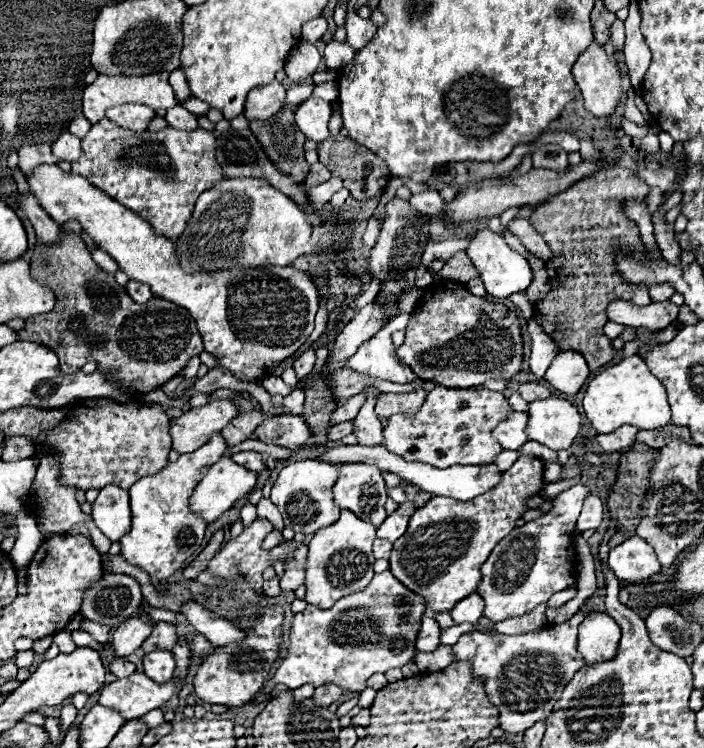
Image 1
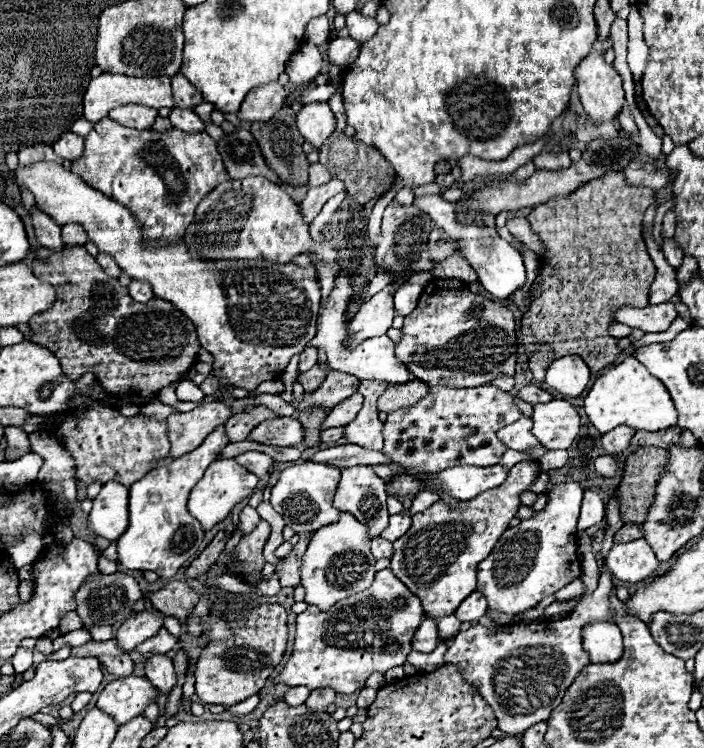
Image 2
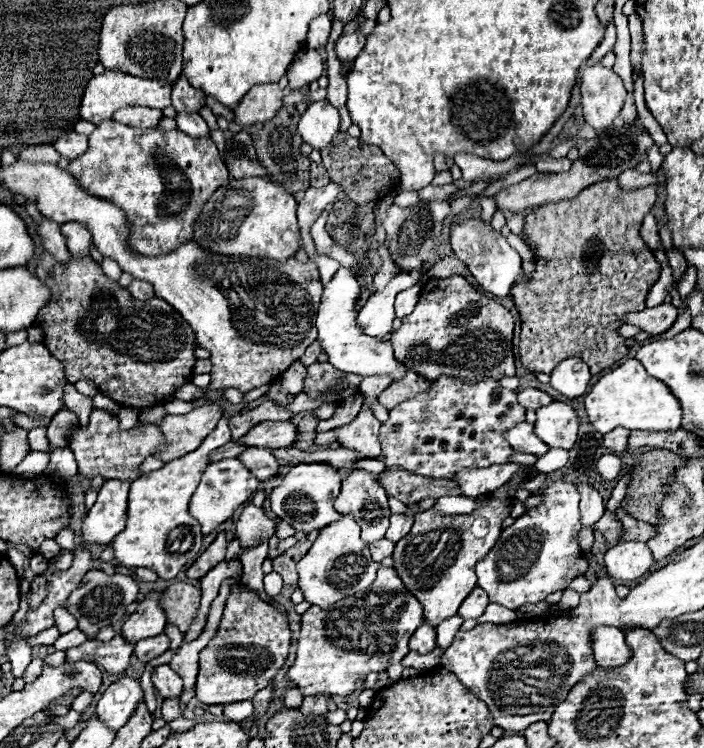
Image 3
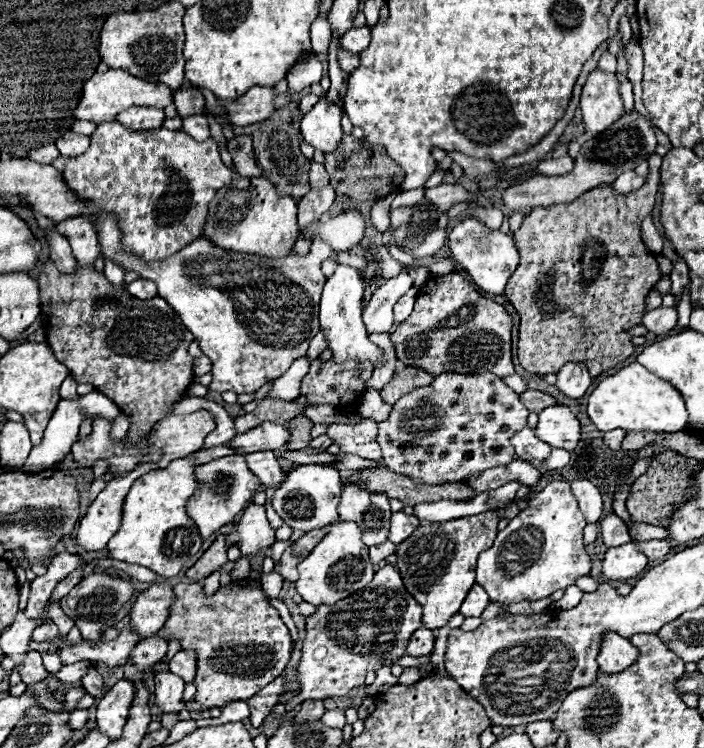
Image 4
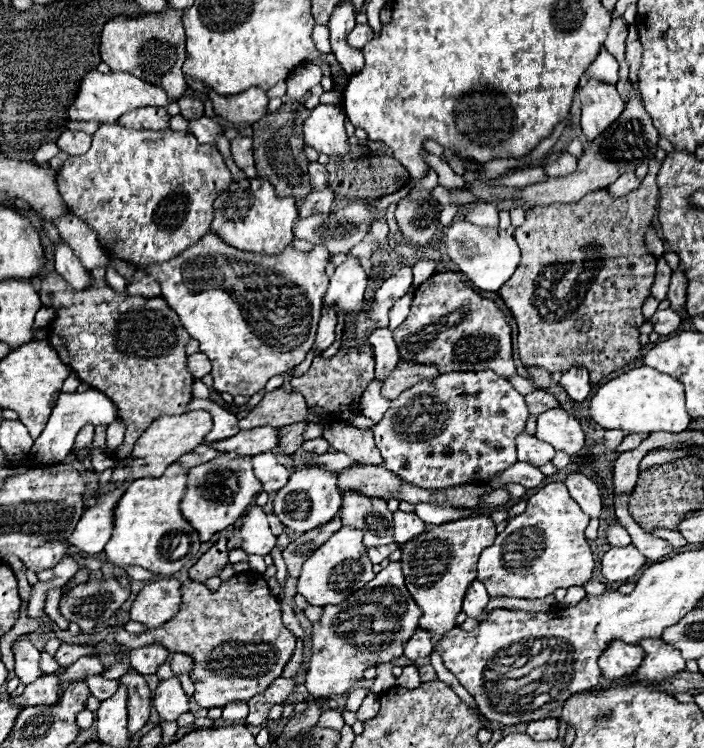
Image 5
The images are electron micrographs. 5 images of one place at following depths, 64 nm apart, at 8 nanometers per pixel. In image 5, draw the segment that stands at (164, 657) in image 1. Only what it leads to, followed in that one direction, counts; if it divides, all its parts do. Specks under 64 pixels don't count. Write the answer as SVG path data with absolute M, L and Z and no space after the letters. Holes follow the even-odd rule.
M170 678L158 684L154 694L154 708L160 714L160 722L176 722L182 714L190 712L188 696L184 694L178 678Z

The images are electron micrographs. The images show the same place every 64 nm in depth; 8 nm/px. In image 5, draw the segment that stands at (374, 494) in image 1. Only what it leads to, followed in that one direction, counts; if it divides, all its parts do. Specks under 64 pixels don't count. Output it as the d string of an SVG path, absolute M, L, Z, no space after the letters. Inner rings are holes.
M346 492L340 514L344 526L354 526L362 530L364 546L372 548L394 542L394 518L386 506L386 500Z

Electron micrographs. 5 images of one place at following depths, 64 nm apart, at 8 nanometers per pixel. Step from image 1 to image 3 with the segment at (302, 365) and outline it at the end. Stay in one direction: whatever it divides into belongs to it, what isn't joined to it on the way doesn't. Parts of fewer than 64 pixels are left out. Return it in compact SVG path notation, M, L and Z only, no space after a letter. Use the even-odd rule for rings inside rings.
M314 340L312 342L312 346L304 352L304 356L300 358L300 362L304 364L304 366L310 366L310 364L314 364L316 362L316 358L318 358L318 354L322 352L322 346L320 346L320 342L318 340Z

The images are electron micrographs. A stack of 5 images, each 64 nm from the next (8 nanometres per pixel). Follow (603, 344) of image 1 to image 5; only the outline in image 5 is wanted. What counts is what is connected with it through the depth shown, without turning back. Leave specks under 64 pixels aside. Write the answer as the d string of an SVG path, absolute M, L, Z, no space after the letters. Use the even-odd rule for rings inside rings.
M649 162L648 174L638 190L622 198L612 198L606 190L596 190L574 204L556 202L528 210L526 220L514 234L522 250L520 266L502 290L498 290L518 326L518 354L522 364L542 366L548 372L584 366L590 372L590 382L598 384L640 356L638 328L646 322L642 304L650 296L656 274L656 258L648 254L644 238L658 206L658 170L660 162Z

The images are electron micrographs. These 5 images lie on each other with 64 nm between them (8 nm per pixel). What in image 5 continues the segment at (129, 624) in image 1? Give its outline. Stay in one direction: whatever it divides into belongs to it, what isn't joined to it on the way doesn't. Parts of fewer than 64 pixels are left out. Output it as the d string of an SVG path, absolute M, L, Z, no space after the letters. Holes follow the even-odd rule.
M174 578L160 580L144 586L130 608L130 618L142 622L148 630L158 628L168 622L174 614L178 614L178 606L182 604L182 584Z

